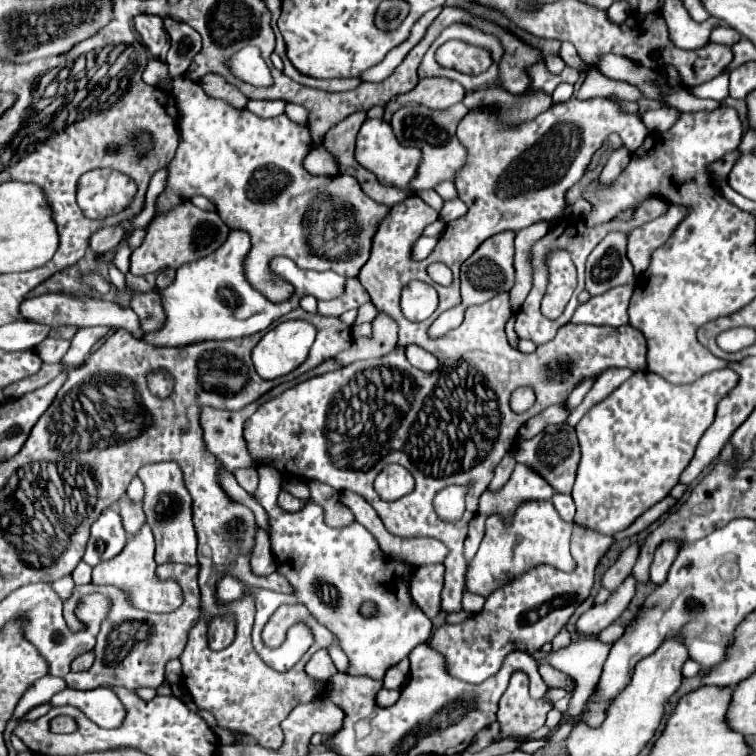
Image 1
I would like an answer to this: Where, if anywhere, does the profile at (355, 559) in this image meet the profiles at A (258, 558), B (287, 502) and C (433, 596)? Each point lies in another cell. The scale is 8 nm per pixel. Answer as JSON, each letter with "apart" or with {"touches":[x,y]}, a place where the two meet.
{"A":{"touches":[271,553]},"B":{"touches":[284,508]},"C":{"touches":[412,598]}}

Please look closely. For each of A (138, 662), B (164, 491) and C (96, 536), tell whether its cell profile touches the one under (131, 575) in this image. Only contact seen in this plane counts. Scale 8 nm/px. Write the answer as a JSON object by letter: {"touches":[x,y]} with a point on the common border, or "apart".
{"A":{"touches":[137,605]},"B":{"touches":[154,539]},"C":{"touches":[114,556]}}

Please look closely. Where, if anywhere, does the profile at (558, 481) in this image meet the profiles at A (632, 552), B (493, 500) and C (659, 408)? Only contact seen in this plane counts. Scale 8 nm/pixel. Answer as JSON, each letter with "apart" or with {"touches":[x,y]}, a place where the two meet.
{"A":"apart","B":{"touches":[538,473]},"C":{"touches":[580,458]}}

